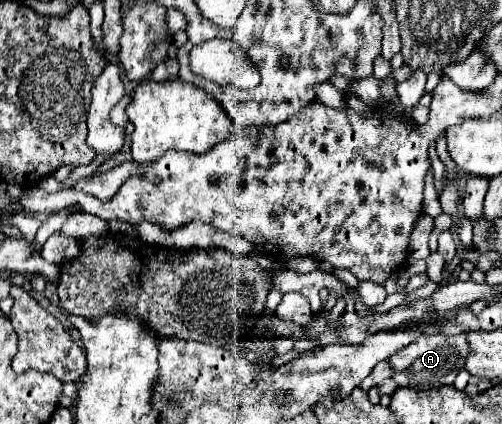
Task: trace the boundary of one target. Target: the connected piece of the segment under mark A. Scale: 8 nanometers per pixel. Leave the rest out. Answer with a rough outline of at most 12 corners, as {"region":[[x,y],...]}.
{"region":[[423,334],[389,364],[399,388],[453,384],[467,334]]}

